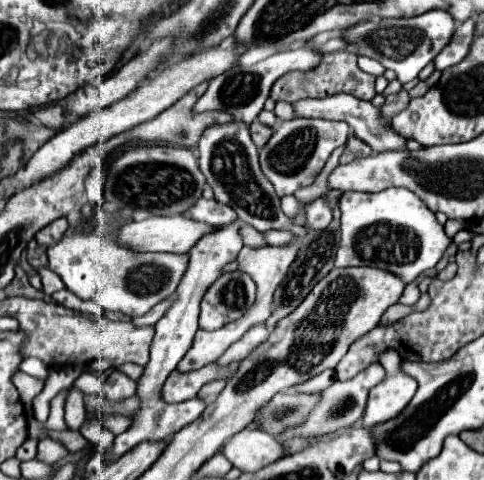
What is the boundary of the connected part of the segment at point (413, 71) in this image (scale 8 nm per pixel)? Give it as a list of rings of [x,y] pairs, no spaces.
[[[430,10],[412,18],[380,18],[354,24],[342,32],[348,52],[358,56],[368,56],[378,60],[384,68],[390,68],[398,74],[402,84],[414,80],[424,66],[428,66],[434,56],[448,44],[456,28],[456,22],[444,10]]]

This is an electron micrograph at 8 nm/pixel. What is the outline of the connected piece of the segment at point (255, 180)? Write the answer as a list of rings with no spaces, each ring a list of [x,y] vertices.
[[[232,122],[232,124],[214,124],[202,134],[200,144],[200,170],[206,176],[208,184],[214,190],[214,196],[228,204],[242,222],[252,224],[258,232],[266,232],[270,228],[276,230],[290,230],[292,234],[304,236],[306,230],[302,226],[296,226],[280,208],[280,196],[276,194],[274,186],[266,180],[262,174],[260,162],[258,162],[258,148],[254,146],[248,126],[244,122]]]

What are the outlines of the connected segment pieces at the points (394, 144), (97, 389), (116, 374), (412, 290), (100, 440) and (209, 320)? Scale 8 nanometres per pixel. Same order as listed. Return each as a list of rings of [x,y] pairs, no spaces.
[[[338,94],[338,96],[330,96],[330,98],[306,98],[306,100],[298,100],[292,104],[294,106],[294,114],[296,116],[310,116],[310,118],[326,118],[326,120],[344,120],[350,124],[350,128],[354,130],[354,134],[364,140],[368,146],[372,146],[374,152],[386,152],[386,150],[402,150],[406,140],[400,138],[390,126],[384,126],[384,122],[380,120],[380,110],[376,106],[372,106],[370,102],[358,100],[350,94]]]
[[[84,372],[76,382],[74,382],[76,388],[80,388],[84,394],[100,394],[102,392],[102,380],[92,374],[92,372]]]
[[[112,370],[108,380],[104,382],[104,398],[110,402],[120,400],[120,398],[130,398],[136,394],[136,388],[138,384],[132,378],[128,378],[120,370]]]
[[[410,282],[410,284],[406,286],[406,290],[404,290],[402,298],[400,298],[400,304],[408,304],[408,306],[412,306],[412,304],[416,304],[416,300],[418,300],[418,298],[420,298],[418,286],[416,286],[416,282]]]
[[[90,422],[88,426],[84,424],[80,428],[80,432],[82,432],[84,438],[88,438],[94,444],[100,444],[102,448],[110,448],[112,442],[114,442],[114,434],[108,428],[104,428],[102,424],[98,424],[98,422]]]
[[[240,270],[222,274],[204,294],[200,304],[200,328],[208,332],[220,330],[222,326],[244,316],[254,300],[256,284],[248,274]]]

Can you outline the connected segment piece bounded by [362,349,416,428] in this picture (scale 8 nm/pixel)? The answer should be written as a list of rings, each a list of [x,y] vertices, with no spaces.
[[[387,350],[379,359],[386,368],[386,380],[370,390],[366,412],[362,418],[364,428],[372,428],[404,410],[416,392],[416,380],[400,372],[401,358],[395,350]]]

